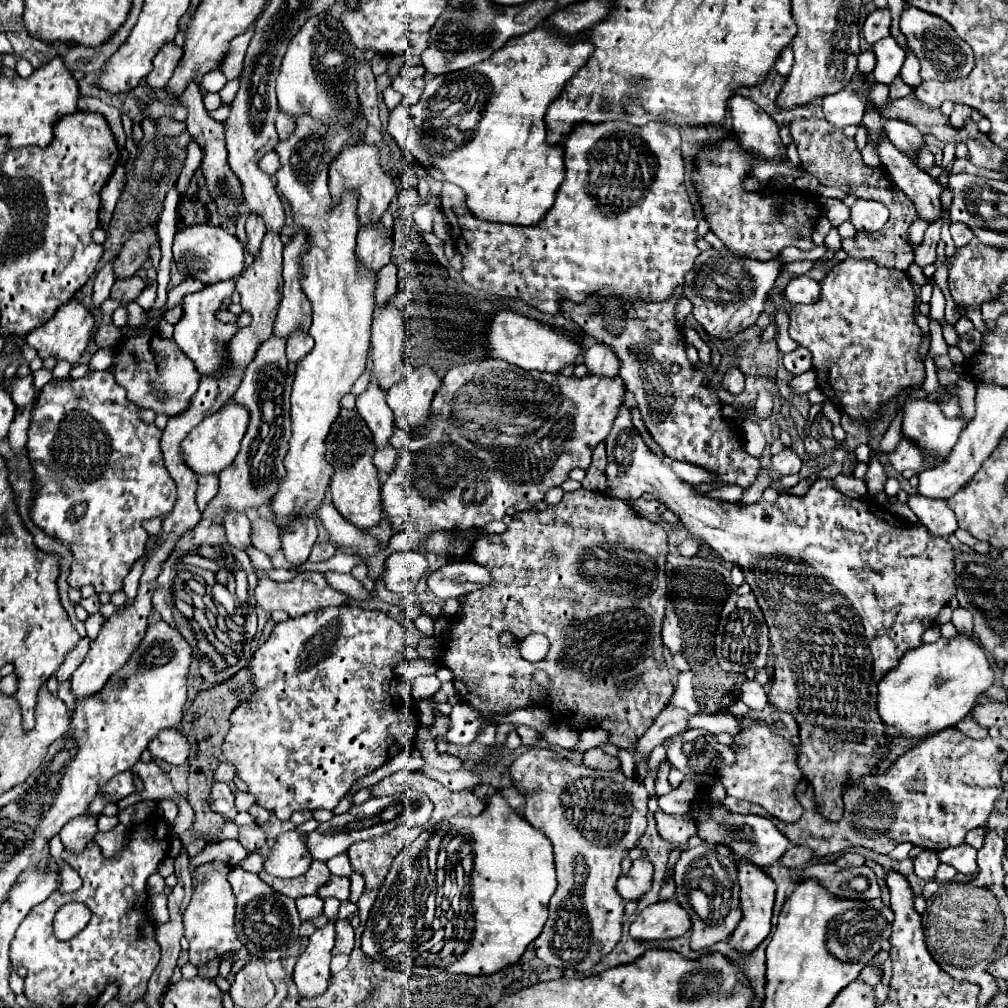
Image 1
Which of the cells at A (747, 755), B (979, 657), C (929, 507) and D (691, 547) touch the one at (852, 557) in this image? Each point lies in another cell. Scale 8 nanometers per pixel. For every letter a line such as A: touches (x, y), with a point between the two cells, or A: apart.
A: touches (799, 765)
B: touches (882, 680)
C: touches (931, 532)
D: touches (695, 538)

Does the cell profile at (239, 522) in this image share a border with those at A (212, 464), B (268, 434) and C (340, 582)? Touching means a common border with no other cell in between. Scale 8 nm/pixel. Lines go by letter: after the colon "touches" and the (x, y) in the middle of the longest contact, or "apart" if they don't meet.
A: apart
B: touches (233, 511)
C: apart

